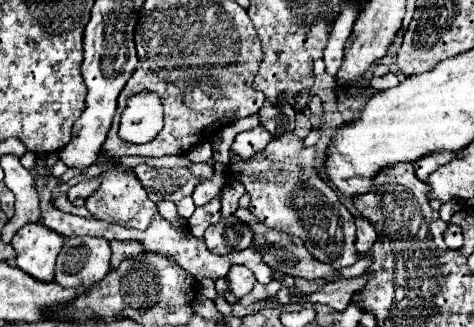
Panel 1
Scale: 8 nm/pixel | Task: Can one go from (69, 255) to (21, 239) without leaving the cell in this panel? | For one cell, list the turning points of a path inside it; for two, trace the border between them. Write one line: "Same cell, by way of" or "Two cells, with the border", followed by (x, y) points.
Two cells, with the border (54, 281), (56, 260), (58, 259), (62, 246), (64, 245), (65, 239)

